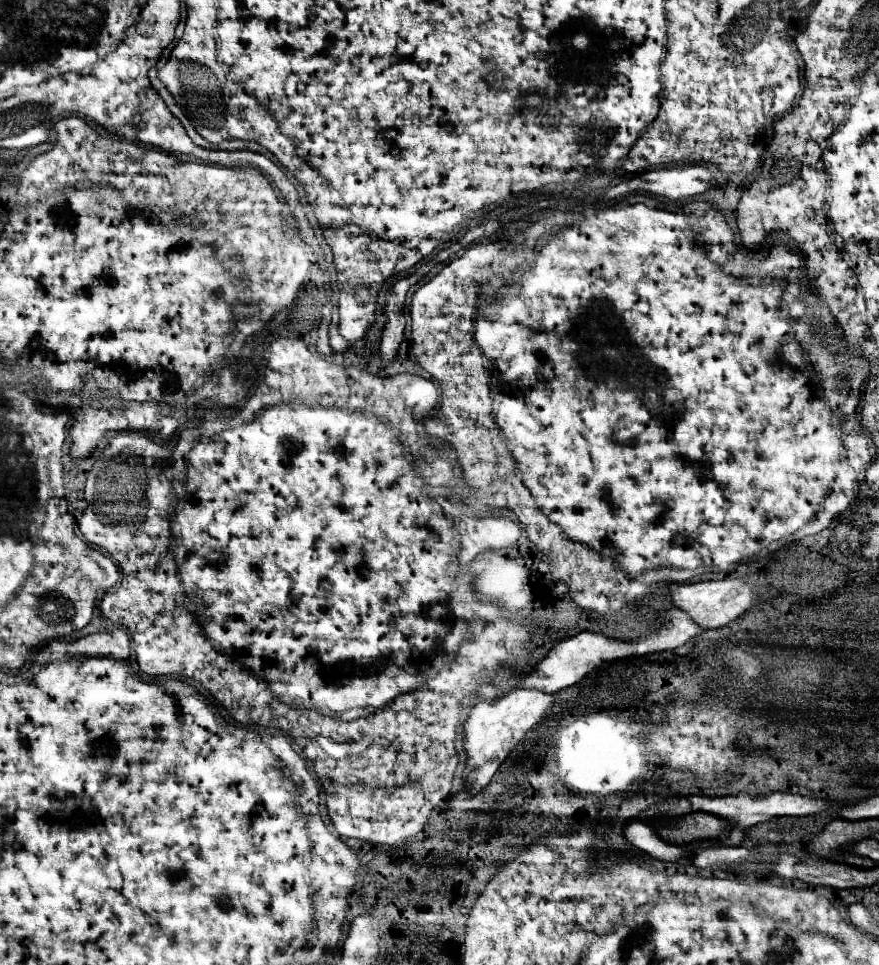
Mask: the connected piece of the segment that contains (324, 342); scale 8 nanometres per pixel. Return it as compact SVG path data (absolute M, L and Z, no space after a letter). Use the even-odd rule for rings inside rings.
M323 322L323 324L321 324L321 328L319 328L317 352L319 352L321 356L329 356L329 354L331 354L331 346L329 346L329 336L327 336L327 322Z

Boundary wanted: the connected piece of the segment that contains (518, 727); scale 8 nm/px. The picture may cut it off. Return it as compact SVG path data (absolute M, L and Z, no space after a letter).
M519 688L513 690L493 702L477 702L471 708L469 720L465 722L465 750L467 750L467 770L465 776L471 772L469 768L477 768L477 778L473 782L473 792L483 790L501 762L515 750L519 740L535 726L539 724L549 710L557 704L555 694L547 694L535 688Z

